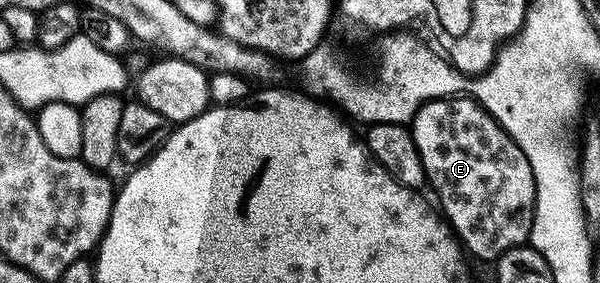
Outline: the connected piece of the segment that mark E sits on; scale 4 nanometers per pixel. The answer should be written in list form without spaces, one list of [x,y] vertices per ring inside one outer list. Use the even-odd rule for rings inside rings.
[[[448,96],[426,102],[409,123],[421,164],[427,173],[429,186],[435,189],[439,197],[438,209],[465,247],[468,255],[480,258],[488,264],[494,263],[505,252],[524,245],[530,239],[535,215],[535,181],[533,168],[525,160],[525,152],[485,112],[470,96]]]

